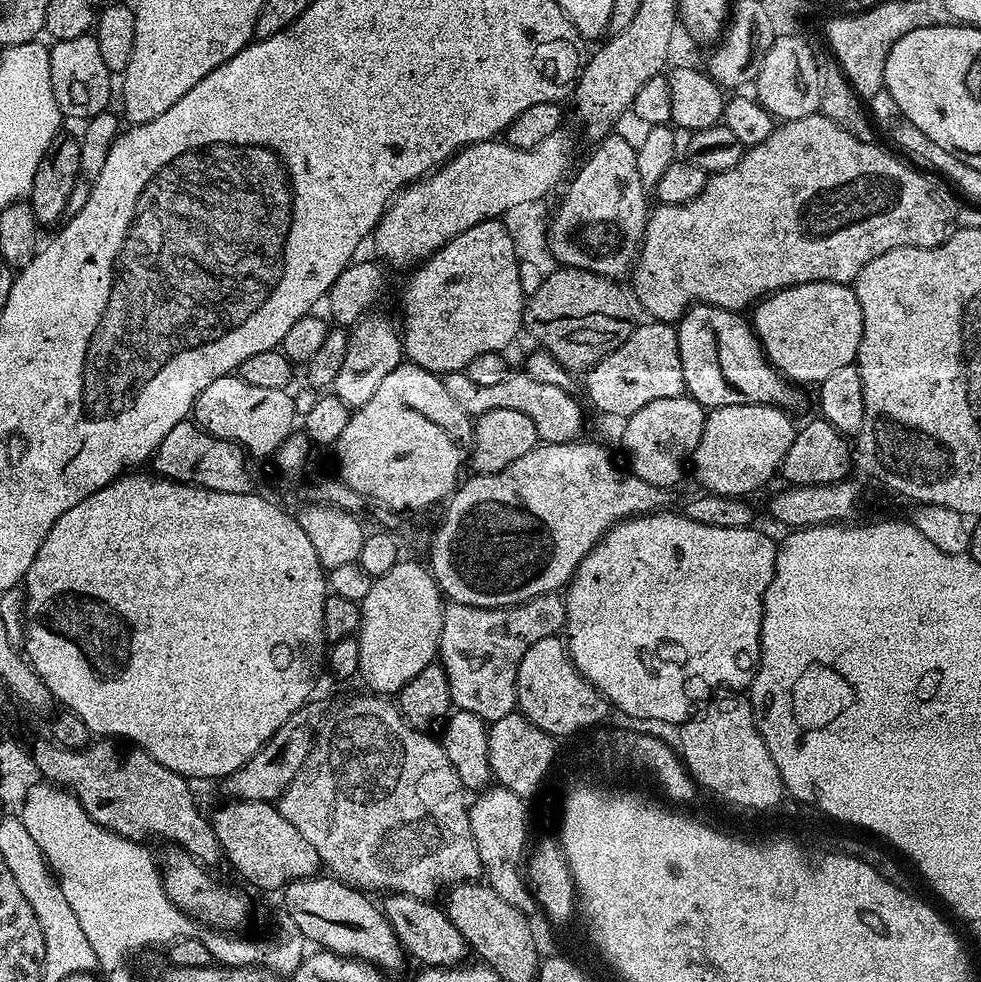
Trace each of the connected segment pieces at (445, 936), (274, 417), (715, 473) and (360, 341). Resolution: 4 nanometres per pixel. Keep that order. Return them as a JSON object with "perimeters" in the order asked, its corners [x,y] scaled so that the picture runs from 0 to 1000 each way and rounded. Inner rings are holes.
{"perimeters":[[[[396,910],[390,913],[389,928],[393,936],[398,939],[398,943],[402,947],[402,951],[408,956],[413,970],[417,975],[420,974],[424,978],[429,978],[432,984],[468,984],[474,981],[475,975],[478,973],[479,966],[477,961],[471,955],[471,951],[467,947],[467,943],[463,943],[463,939],[459,939],[456,928],[452,924],[449,925],[444,919],[440,916],[427,916],[421,912],[406,912]]],[[[244,381],[227,383],[222,385],[222,389],[214,389],[214,393],[202,401],[196,424],[209,440],[227,448],[238,448],[258,465],[280,465],[284,455],[304,432],[301,409],[293,398],[255,393],[255,389],[248,387]]],[[[749,411],[748,413],[736,413],[735,415],[725,416],[718,425],[718,437],[716,438],[716,446],[709,455],[709,461],[703,469],[704,480],[709,480],[709,489],[715,493],[715,498],[718,501],[726,501],[729,505],[752,505],[755,507],[766,506],[766,501],[771,501],[787,484],[792,484],[795,481],[795,473],[801,466],[801,458],[805,458],[805,450],[809,450],[813,436],[802,419],[791,414],[789,411]]],[[[376,320],[370,326],[358,331],[353,352],[353,366],[349,368],[349,377],[338,390],[337,398],[357,418],[362,418],[377,409],[377,404],[384,399],[385,393],[413,366],[412,348],[409,335],[400,326],[391,322]]]]}

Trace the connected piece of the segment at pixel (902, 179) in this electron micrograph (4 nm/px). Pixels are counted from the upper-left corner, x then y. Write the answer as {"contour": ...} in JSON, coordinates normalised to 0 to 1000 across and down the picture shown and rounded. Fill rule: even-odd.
{"contour":[[[838,117],[823,118],[822,120],[813,120],[812,122],[801,122],[792,125],[788,129],[787,134],[777,145],[773,145],[773,149],[761,152],[758,160],[752,164],[748,169],[744,169],[744,173],[739,175],[728,175],[721,180],[718,192],[708,200],[703,206],[698,208],[673,208],[672,210],[664,213],[661,221],[661,228],[656,232],[656,245],[652,247],[652,260],[648,263],[648,268],[642,278],[643,296],[646,298],[646,305],[653,315],[656,314],[662,318],[664,325],[669,328],[689,328],[693,323],[705,313],[706,310],[727,310],[733,314],[743,314],[746,318],[754,318],[755,316],[762,316],[768,313],[772,308],[778,307],[779,302],[787,300],[794,293],[804,293],[805,291],[813,291],[814,289],[821,289],[822,287],[834,287],[835,285],[841,285],[842,287],[850,287],[851,289],[867,290],[873,284],[873,280],[879,275],[879,271],[883,271],[883,267],[891,267],[891,263],[895,263],[895,259],[903,259],[903,255],[911,255],[912,253],[951,253],[956,251],[960,246],[964,246],[970,240],[970,237],[975,235],[977,231],[977,225],[975,220],[970,217],[968,209],[962,205],[962,196],[949,183],[946,179],[941,179],[938,175],[933,175],[926,167],[920,167],[913,159],[908,159],[901,151],[896,151],[896,146],[890,145],[884,147],[879,145],[875,141],[871,141],[871,136],[862,136],[862,132],[858,132],[858,128],[854,128],[850,124],[846,124],[846,120],[842,120]]]}

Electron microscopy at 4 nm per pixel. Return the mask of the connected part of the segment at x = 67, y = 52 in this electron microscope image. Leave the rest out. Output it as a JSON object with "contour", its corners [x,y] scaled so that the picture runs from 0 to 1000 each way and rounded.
{"contour":[[[97,36],[58,41],[49,49],[51,55],[51,88],[55,92],[62,119],[89,124],[101,114],[111,113],[114,102],[116,75],[100,51]]]}

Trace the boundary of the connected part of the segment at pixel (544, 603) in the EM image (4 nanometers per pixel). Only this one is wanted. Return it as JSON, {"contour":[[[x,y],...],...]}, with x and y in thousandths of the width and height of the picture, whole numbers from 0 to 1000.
{"contour":[[[558,603],[520,619],[458,614],[453,620],[446,675],[459,695],[462,718],[470,725],[487,727],[494,735],[516,731],[516,727],[527,724],[526,687],[532,666],[548,650],[568,647],[578,629],[579,616],[571,603]]]}

